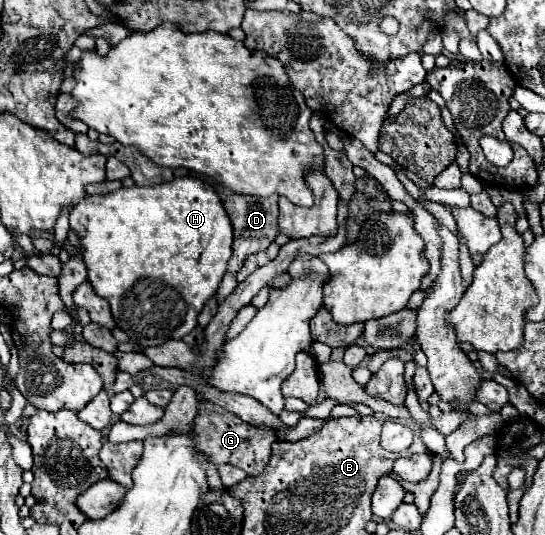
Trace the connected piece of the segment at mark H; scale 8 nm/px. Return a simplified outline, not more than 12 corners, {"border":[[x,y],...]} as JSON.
{"border":[[198,178],[70,210],[132,342],[184,338],[232,226]]}

